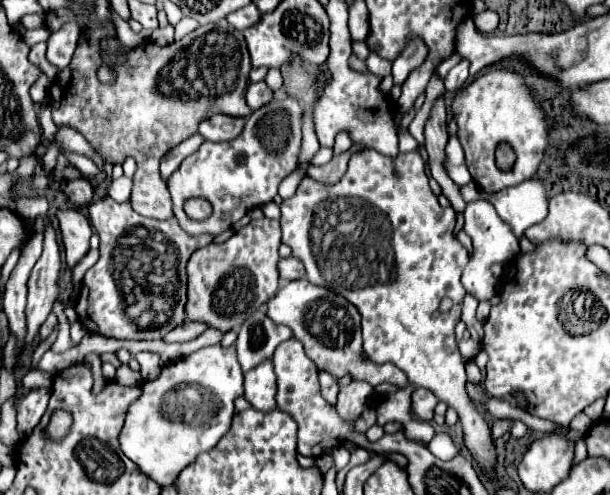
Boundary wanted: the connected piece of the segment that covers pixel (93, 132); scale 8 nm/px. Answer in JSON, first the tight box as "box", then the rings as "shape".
{"box":[49,19,253,219],"shape":[[[225,19],[213,25],[203,25],[197,27],[193,33],[189,33],[181,41],[173,41],[171,45],[157,45],[157,43],[143,43],[127,53],[127,59],[123,65],[115,67],[117,71],[117,81],[115,85],[103,85],[99,83],[95,71],[103,63],[101,61],[101,47],[99,39],[101,37],[115,37],[115,31],[111,25],[105,29],[87,29],[79,37],[77,51],[73,55],[73,61],[67,69],[63,69],[63,75],[55,79],[55,83],[49,89],[51,97],[51,111],[53,111],[53,121],[55,125],[69,125],[75,127],[85,135],[85,139],[97,149],[103,151],[103,155],[111,163],[123,163],[127,155],[133,155],[137,161],[137,173],[135,173],[135,187],[131,193],[131,207],[145,217],[155,217],[155,219],[169,219],[173,215],[171,209],[171,195],[167,189],[167,183],[159,175],[159,161],[163,155],[179,145],[183,139],[193,135],[197,131],[197,125],[203,117],[223,113],[223,115],[233,115],[233,117],[249,117],[253,111],[245,103],[245,93],[251,83],[249,71],[251,71],[251,61],[249,61],[249,51],[245,47],[243,33],[231,27]]]}

